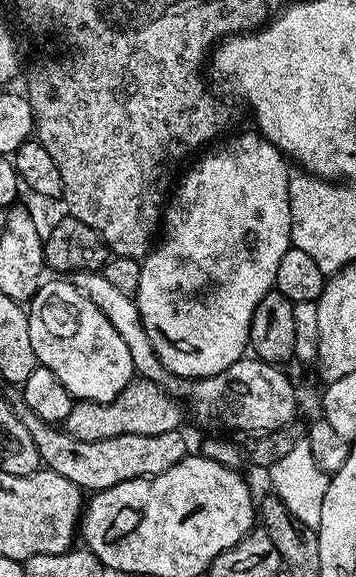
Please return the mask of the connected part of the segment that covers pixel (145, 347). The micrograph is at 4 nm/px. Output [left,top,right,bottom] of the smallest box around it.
[70,272,296,434]

